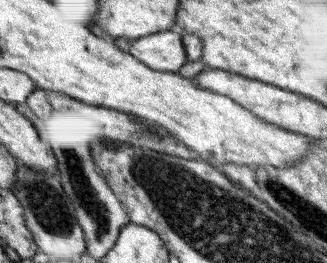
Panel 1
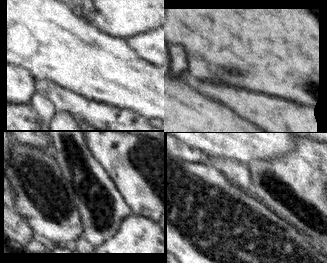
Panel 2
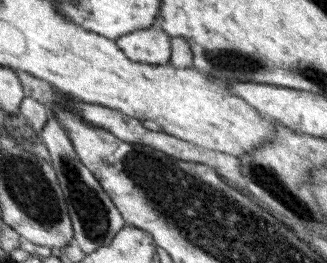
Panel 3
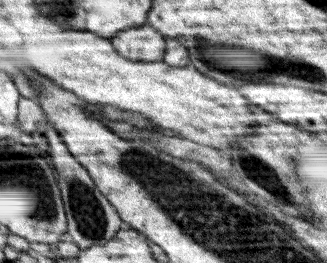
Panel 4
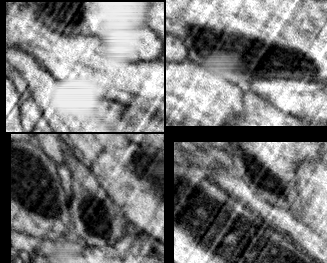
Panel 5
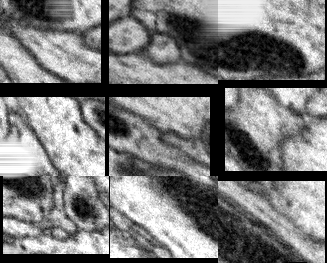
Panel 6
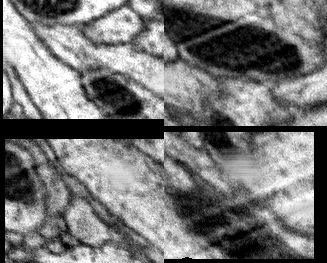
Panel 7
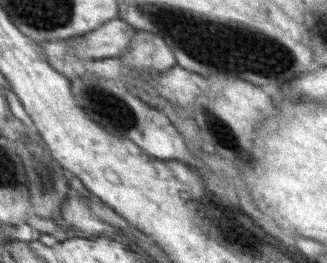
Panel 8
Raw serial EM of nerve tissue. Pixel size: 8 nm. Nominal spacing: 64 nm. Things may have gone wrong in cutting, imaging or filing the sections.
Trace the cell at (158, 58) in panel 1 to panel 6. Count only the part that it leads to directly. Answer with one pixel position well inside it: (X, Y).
(125, 37)

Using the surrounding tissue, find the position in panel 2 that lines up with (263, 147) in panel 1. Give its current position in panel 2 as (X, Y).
(266, 148)

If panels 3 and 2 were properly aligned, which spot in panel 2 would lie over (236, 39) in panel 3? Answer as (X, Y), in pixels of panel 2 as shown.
(228, 47)

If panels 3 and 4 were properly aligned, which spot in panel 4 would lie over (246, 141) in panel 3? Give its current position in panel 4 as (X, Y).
(246, 141)

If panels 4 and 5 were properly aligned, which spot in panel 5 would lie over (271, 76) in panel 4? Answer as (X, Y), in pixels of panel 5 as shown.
(273, 70)

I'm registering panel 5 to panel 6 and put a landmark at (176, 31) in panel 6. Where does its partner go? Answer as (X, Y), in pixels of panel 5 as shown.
(179, 29)

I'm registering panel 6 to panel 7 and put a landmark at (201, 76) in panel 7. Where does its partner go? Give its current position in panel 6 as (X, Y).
(200, 78)

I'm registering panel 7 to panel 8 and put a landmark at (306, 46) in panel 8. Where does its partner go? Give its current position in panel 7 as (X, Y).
(306, 40)

